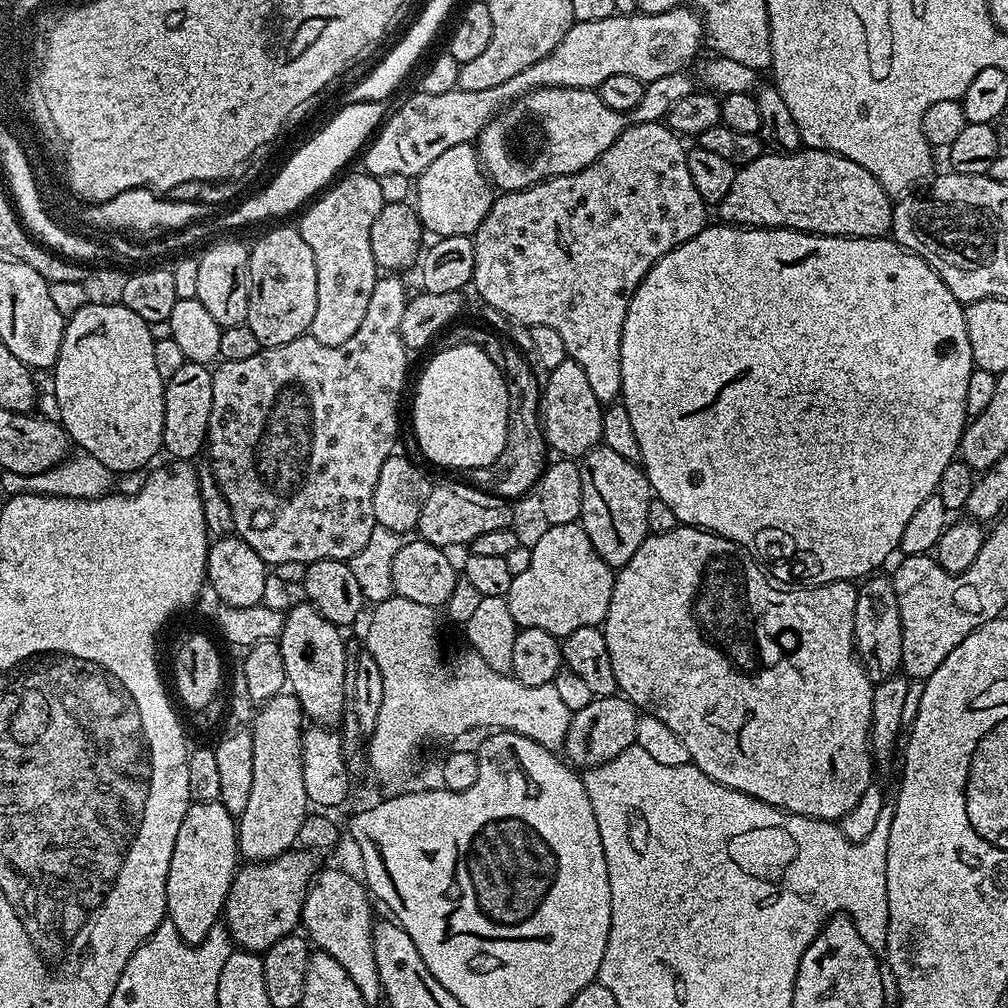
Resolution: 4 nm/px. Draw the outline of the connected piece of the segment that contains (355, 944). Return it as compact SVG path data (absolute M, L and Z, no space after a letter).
M340 868L317 871L312 883L308 885L308 893L304 899L302 928L307 939L319 951L330 954L330 958L339 962L342 970L346 970L346 974L354 978L354 986L358 986L364 1001L369 1006L376 1006L376 1003L381 1003L382 993L378 978L378 962L374 962L373 901L367 887L357 877L356 880Z

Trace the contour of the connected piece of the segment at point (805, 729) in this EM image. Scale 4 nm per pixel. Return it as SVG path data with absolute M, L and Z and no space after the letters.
M691 526L675 528L670 530L670 534L658 534L657 536L649 534L645 536L642 546L638 546L638 550L634 550L634 558L630 558L630 562L623 564L615 573L615 577L616 581L612 587L610 606L602 627L606 638L606 646L610 650L610 666L614 666L617 689L627 696L641 713L658 718L658 722L666 722L666 726L670 726L670 730L674 730L674 734L678 734L678 738L682 738L682 746L686 746L689 761L695 764L698 770L702 770L710 778L714 778L714 782L722 782L722 786L730 786L742 794L758 798L775 808L781 808L784 812L793 812L799 816L809 816L815 820L839 822L848 811L857 805L866 788L874 783L874 776L872 776L874 757L869 743L871 738L871 696L874 685L872 679L866 674L864 667L860 665L860 657L856 654L854 606L856 605L858 588L855 583L839 580L833 584L818 584L813 588L808 586L777 586L766 575L765 569L757 561L753 560L739 544L735 544L733 540L727 540L725 536L717 536L715 532L705 532L702 528L693 528Z

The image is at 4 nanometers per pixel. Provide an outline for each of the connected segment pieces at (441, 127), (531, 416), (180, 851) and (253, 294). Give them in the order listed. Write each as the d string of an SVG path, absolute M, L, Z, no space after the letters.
M687 6L671 8L669 12L662 14L650 14L640 12L634 16L614 15L610 18L602 18L598 22L573 23L571 30L534 66L526 66L522 74L514 74L502 86L490 86L490 90L462 90L460 87L450 90L446 94L426 94L416 90L414 94L397 110L385 119L382 127L373 135L370 143L363 149L364 156L363 171L369 176L382 177L386 174L402 174L409 178L415 178L434 162L434 158L439 158L450 146L462 146L472 144L480 135L480 131L487 126L491 120L495 120L501 111L509 104L525 97L529 92L536 91L537 88L591 88L599 89L606 78L611 78L613 74L630 74L630 78L638 78L645 82L651 82L662 78L666 74L674 74L687 69L697 59L696 51L700 44L705 43L704 22L693 9Z
M508 410L508 437L506 446L490 466L467 469L466 476L481 493L493 498L508 498L504 496L524 496L533 491L540 483L540 476L546 467L544 455L549 455L550 449L544 439L542 414L534 414L534 410Z
M219 800L189 803L182 818L182 826L178 826L178 838L174 838L174 854L170 854L170 870L166 878L166 916L174 922L178 934L182 934L186 943L200 944L208 932L217 927L232 880L238 871L236 860L238 861L237 817L228 813L226 806L222 806Z
M276 228L268 232L248 254L248 319L250 330L258 338L261 348L282 346L305 335L314 322L314 306L318 306L318 274L314 270L314 254L306 246L299 231L292 228Z

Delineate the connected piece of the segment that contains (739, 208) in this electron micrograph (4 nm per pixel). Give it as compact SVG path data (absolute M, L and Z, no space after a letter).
M801 147L795 152L763 154L756 161L752 161L744 167L737 167L734 186L730 186L730 194L726 194L726 198L722 198L722 202L718 206L718 212L720 212L719 219L723 223L746 228L792 228L796 232L811 232L818 236L871 236L880 238L892 227L892 206L893 201L885 192L884 187L870 173L862 170L862 166L858 166L858 162L850 162L850 158L842 158L836 152Z

